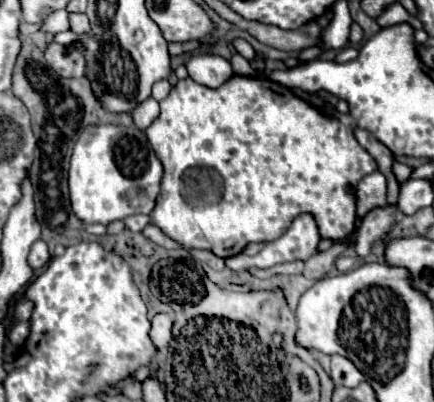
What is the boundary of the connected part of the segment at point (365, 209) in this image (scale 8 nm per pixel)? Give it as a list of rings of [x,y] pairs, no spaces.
[[[377,169],[371,175],[365,175],[355,185],[355,199],[357,199],[357,215],[363,219],[375,207],[387,207],[387,179]]]

